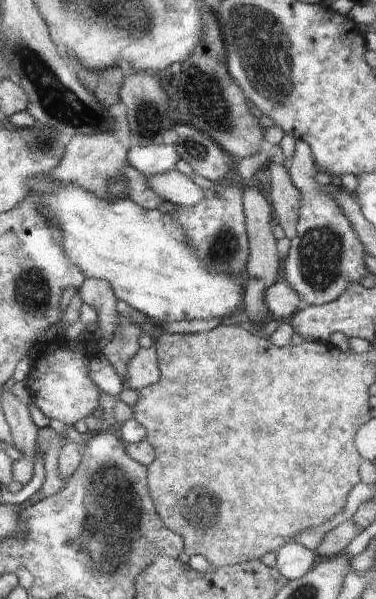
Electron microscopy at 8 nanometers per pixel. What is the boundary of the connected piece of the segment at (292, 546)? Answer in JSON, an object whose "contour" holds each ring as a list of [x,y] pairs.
{"contour":[[[292,541],[277,551],[274,568],[289,581],[304,576],[317,560],[314,550]]]}

